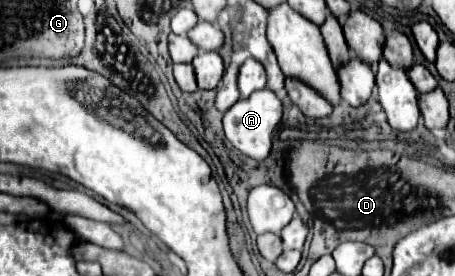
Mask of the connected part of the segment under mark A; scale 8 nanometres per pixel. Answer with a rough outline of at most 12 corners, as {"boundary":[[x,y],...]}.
{"boundary":[[273,90],[241,98],[223,116],[227,140],[265,160],[283,118]]}

